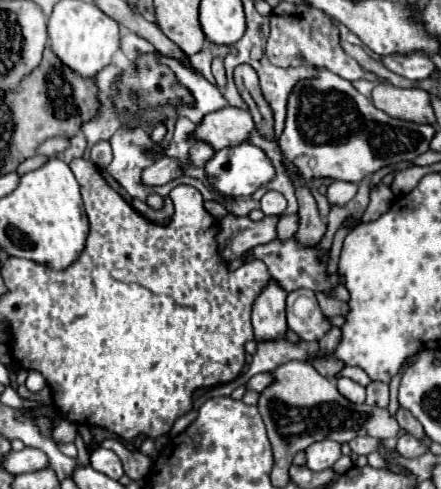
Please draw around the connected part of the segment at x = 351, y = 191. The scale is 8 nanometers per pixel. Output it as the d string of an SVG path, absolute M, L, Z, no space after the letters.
M333 181L327 187L327 197L331 201L331 205L345 205L347 201L351 201L357 193L357 185L355 183L347 183L347 181Z

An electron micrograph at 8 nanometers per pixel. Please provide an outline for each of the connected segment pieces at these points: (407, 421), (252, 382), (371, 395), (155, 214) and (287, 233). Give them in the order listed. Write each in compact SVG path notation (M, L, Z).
M397 409L397 421L399 421L399 425L409 433L409 435L413 435L413 437L423 437L425 435L425 431L423 431L423 425L407 411L407 409Z
M259 373L259 375L253 375L253 377L245 383L245 387L247 387L249 391L257 391L257 393L261 393L271 381L273 381L273 377L271 377L269 373Z
M371 381L367 385L367 403L377 405L377 407L387 407L389 405L389 383Z
M169 197L163 199L163 209L151 209L147 203L143 203L143 201L139 201L139 199L133 199L131 205L133 205L141 215L150 221L155 221L155 223L167 223L167 221L171 219L171 215L173 215L173 203L171 203Z
M281 215L281 221L277 225L277 239L281 239L281 241L291 239L297 231L297 225L299 225L297 215Z

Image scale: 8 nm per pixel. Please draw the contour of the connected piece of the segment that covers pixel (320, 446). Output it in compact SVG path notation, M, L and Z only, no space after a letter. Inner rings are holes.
M317 441L309 445L305 455L307 455L307 467L311 471L323 471L333 467L335 461L341 457L341 445L337 441Z

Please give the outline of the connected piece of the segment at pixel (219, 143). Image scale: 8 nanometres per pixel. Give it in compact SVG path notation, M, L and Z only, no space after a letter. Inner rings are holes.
M225 107L215 113L209 113L197 125L195 139L211 143L215 149L223 149L249 141L253 129L255 123L249 111L239 107Z

